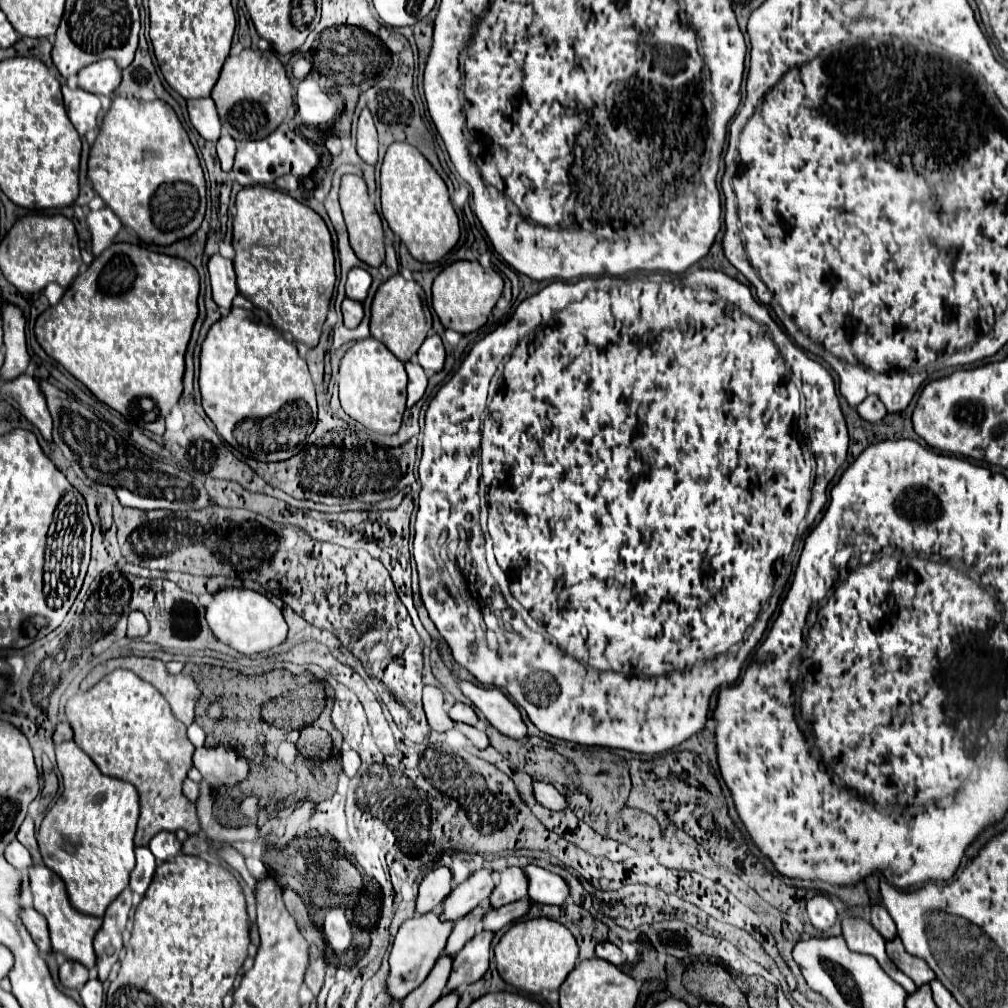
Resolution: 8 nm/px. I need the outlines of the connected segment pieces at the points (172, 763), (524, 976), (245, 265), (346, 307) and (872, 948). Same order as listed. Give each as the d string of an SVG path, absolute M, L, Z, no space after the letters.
M116 669L86 693L76 693L68 699L66 719L74 731L76 745L104 775L136 787L140 797L136 847L148 845L160 831L200 831L196 805L182 793L182 781L192 767L194 745L186 737L186 725L172 715L168 701L150 683L128 669Z
M540 917L514 923L494 947L496 969L500 977L526 993L540 993L544 989L560 989L578 959L578 945L574 935L558 921Z
M262 185L242 189L236 195L236 209L238 213L232 223L234 229L232 245L236 251L234 269L238 275L240 295L244 295L252 305L264 309L278 329L292 333L294 341L302 341L308 347L316 347L336 285L334 245L324 219L310 207L292 199L290 195Z
M344 299L344 303L342 303L342 315L344 315L344 325L348 329L358 327L360 321L362 321L362 317L364 317L362 303L356 303L352 299Z
M854 919L854 921L842 921L842 935L850 947L850 951L856 953L866 953L878 959L882 969L896 981L900 983L908 993L916 991L916 985L908 975L904 975L886 955L886 941L884 937L864 919Z

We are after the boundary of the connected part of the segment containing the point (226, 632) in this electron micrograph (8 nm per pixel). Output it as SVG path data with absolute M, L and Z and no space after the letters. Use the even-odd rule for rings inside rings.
M224 589L214 595L214 601L206 609L206 621L214 635L244 655L264 653L286 641L288 627L282 611L264 595L250 589Z

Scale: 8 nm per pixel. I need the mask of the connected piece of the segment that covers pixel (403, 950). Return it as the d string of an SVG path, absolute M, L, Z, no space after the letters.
M432 911L418 915L418 917L412 917L412 919L406 919L400 925L400 929L394 937L392 953L390 953L390 975L386 979L388 991L394 999L402 1001L412 989L416 989L428 977L436 959L444 953L446 939L452 933L452 927L454 927L454 923L440 921L440 917L434 915Z

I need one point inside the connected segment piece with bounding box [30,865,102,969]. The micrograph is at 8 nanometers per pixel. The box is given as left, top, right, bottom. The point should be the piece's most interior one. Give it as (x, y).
(71, 933)

